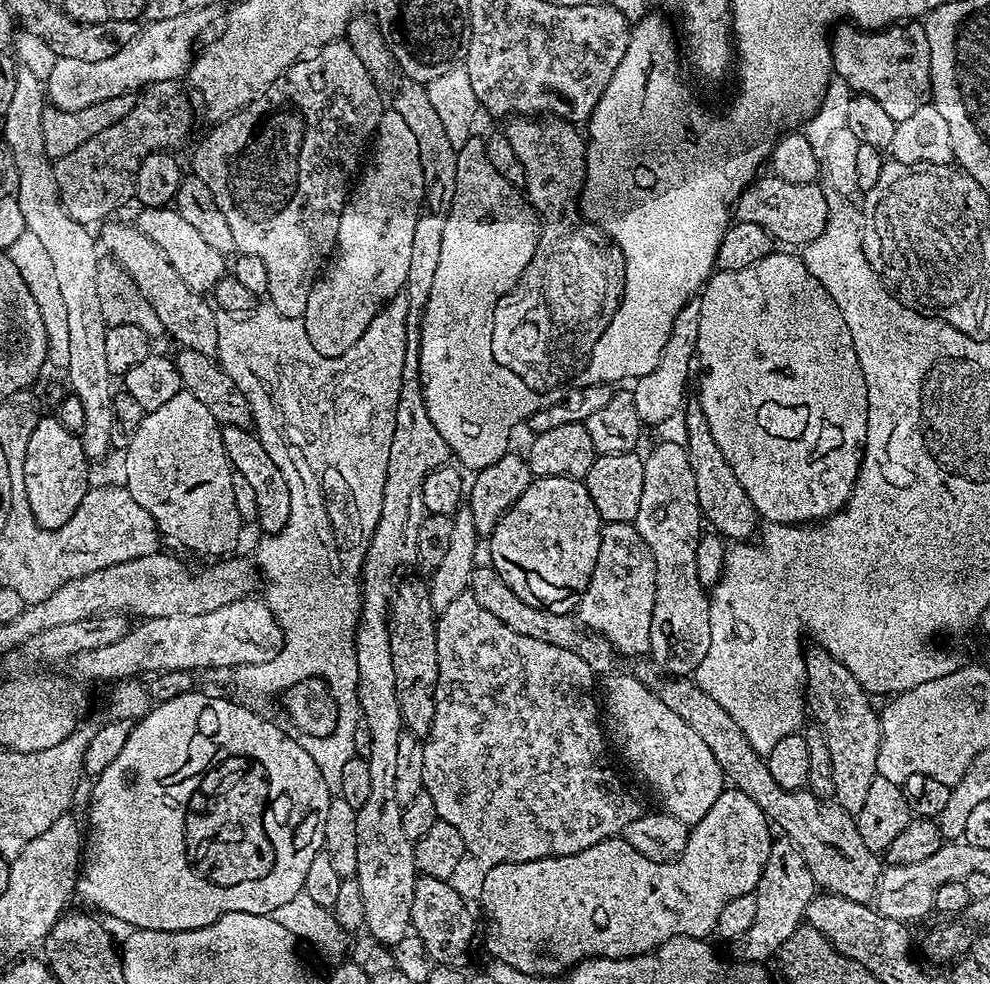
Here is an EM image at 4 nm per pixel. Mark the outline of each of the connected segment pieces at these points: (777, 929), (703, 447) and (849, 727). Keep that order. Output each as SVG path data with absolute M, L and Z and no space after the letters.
M787 838L773 839L766 866L762 870L762 878L754 893L758 902L754 923L750 930L746 930L746 934L734 941L734 948L740 955L737 957L744 962L768 962L771 956L773 959L784 947L786 938L790 938L794 930L802 927L806 910L817 892L816 882L795 842Z
M698 406L690 408L682 416L685 436L683 439L686 441L690 470L694 470L694 482L698 490L698 502L703 519L707 523L709 520L713 524L711 527L729 541L751 541L758 532L758 517L754 506L746 490L742 490L742 482L738 482L734 470L730 470L730 462L726 462L726 454L722 454L718 442L714 442L714 434L710 434L710 422L706 422L706 414L702 414Z
M812 646L804 654L804 695L806 708L817 725L824 729L826 746L830 746L830 759L834 765L834 800L842 810L855 814L870 794L870 782L877 776L880 749L880 717L872 709L869 693L828 651Z

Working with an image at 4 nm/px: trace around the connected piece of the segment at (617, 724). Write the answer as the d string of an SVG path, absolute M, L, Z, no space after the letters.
M612 674L607 677L608 685L604 688L604 700L602 696L602 708L608 713L603 713L602 724L606 729L607 739L611 747L620 751L620 756L652 787L654 795L660 799L659 807L669 812L674 818L678 818L689 826L696 824L706 813L710 806L718 802L718 798L724 793L726 779L724 772L720 769L714 754L710 752L702 738L698 738L697 731L674 714L666 702L662 702L648 689L643 680L636 679L635 675L616 676Z

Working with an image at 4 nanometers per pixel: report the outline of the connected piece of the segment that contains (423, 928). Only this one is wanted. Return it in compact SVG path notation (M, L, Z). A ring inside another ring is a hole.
M420 876L417 879L411 931L426 942L426 950L430 950L437 964L464 966L467 962L472 939L476 936L476 920L468 908L471 908L469 901L458 898L458 890L454 890L448 881L433 876Z

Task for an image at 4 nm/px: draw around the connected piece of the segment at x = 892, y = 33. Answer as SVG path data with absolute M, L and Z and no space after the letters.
M844 22L831 33L832 66L835 75L848 83L853 93L874 98L890 114L890 118L902 121L911 118L932 95L930 82L930 42L926 42L926 30L920 22L901 22L883 30L861 30L851 22Z

